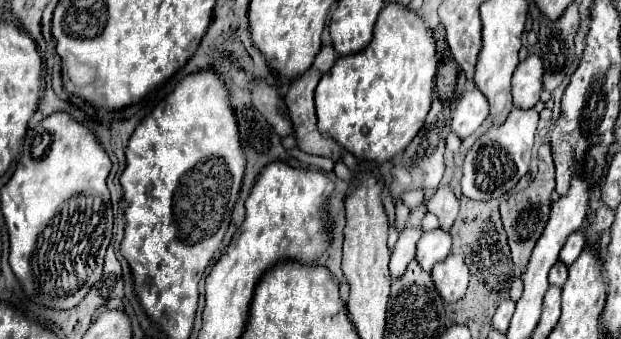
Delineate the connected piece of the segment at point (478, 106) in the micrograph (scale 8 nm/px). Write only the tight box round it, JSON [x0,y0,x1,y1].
[450,89,488,139]

